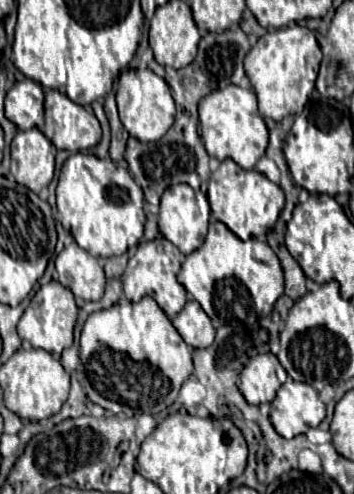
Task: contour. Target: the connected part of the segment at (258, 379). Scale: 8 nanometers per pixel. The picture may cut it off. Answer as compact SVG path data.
M271 352L258 354L240 373L240 393L248 403L270 403L288 374Z

